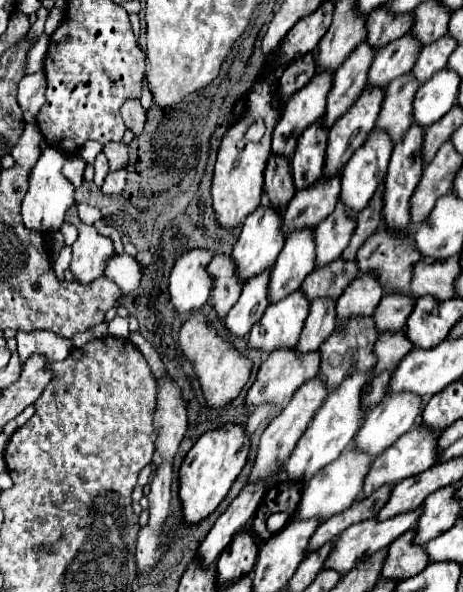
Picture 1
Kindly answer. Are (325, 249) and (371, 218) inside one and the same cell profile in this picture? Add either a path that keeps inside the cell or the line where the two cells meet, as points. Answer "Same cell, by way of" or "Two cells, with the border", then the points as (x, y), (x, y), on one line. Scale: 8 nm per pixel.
Two cells, with the border (341, 258), (344, 249), (346, 249), (346, 247), (350, 244), (350, 239), (352, 238), (354, 231), (356, 230), (356, 217)

